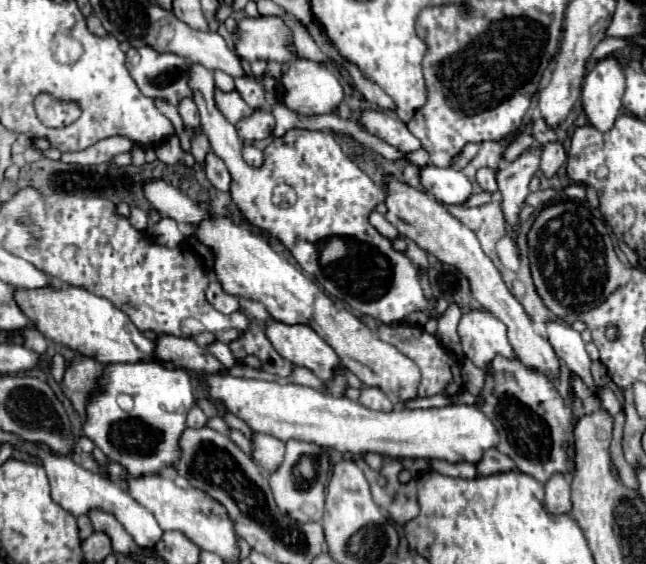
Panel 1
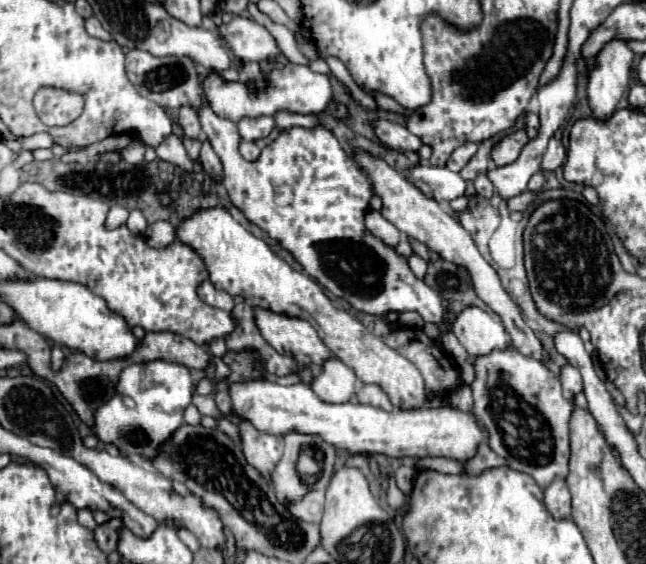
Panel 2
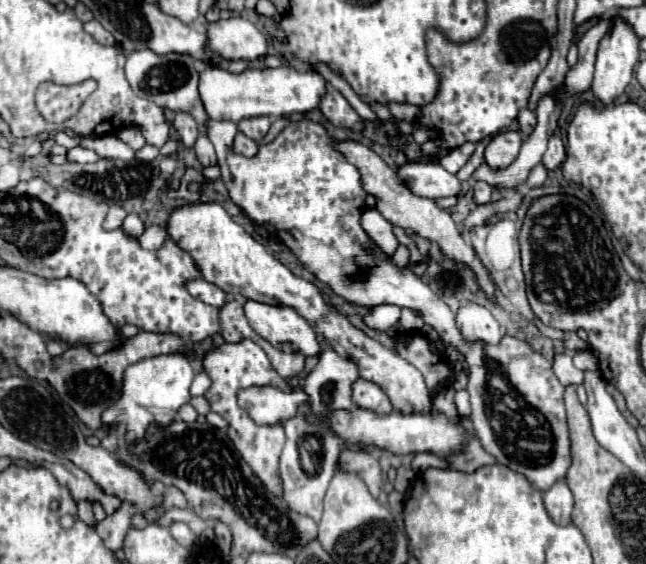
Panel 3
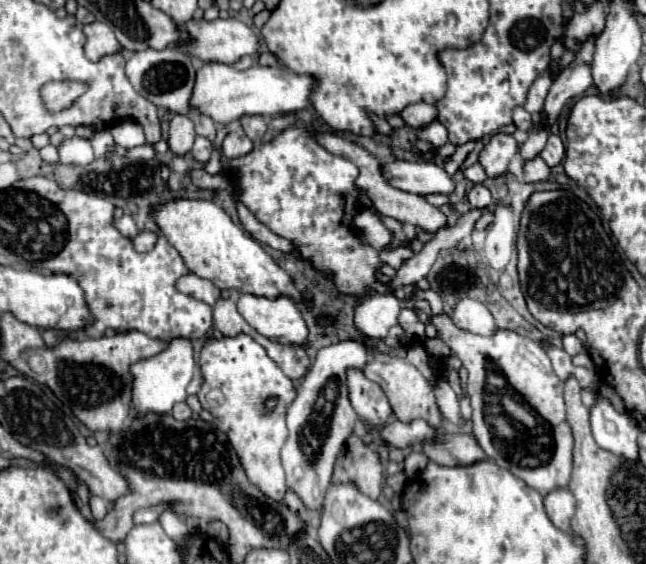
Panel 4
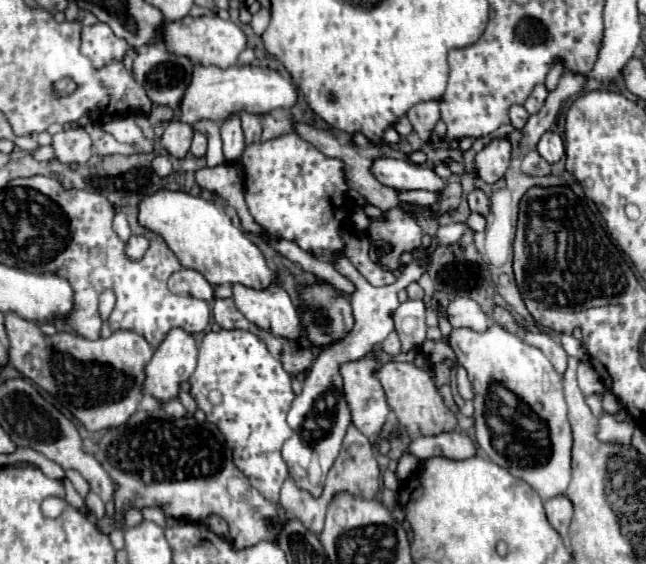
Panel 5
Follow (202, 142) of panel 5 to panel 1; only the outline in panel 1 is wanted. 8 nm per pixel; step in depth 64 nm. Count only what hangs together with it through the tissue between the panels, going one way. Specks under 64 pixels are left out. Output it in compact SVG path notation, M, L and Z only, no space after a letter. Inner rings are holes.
M208 152L206 156L206 164L204 164L204 170L206 170L206 176L208 180L222 192L226 192L230 188L230 174L224 166L224 162L214 154L214 152Z

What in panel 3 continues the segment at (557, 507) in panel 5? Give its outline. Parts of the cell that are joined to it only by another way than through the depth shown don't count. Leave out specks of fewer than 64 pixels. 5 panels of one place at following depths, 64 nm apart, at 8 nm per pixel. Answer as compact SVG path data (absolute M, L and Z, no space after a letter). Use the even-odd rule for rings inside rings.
M564 480L556 482L550 490L544 492L544 506L556 524L570 524L574 498Z

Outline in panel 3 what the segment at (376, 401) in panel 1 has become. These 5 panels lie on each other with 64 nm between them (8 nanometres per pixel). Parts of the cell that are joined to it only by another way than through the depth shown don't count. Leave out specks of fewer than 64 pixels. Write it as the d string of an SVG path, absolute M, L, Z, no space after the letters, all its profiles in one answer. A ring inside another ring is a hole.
M360 378L352 384L352 402L358 408L372 408L374 412L380 412L380 414L392 412L392 404L390 404L388 396L382 392L382 388L364 378Z

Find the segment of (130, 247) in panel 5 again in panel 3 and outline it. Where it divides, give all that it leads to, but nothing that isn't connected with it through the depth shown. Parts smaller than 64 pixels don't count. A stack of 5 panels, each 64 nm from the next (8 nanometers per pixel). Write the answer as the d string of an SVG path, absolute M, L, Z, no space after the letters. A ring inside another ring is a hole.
M148 226L144 232L142 232L142 236L138 238L138 242L140 242L140 246L144 248L144 250L156 250L156 248L160 248L162 246L162 242L168 238L168 234L166 234L166 230L162 228L162 226Z

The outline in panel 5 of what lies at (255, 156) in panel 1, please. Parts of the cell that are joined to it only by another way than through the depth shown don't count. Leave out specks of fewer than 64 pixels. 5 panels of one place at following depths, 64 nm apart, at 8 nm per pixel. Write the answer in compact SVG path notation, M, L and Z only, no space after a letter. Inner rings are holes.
M232 116L232 120L224 120L220 126L222 132L222 142L224 142L224 156L228 162L238 162L246 144L244 144L244 134L240 126L240 116Z

